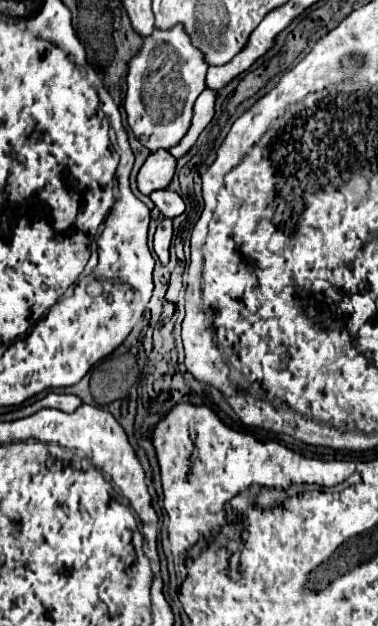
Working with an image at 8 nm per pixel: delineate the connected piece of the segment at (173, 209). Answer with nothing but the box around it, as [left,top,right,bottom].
[151,190,185,218]

